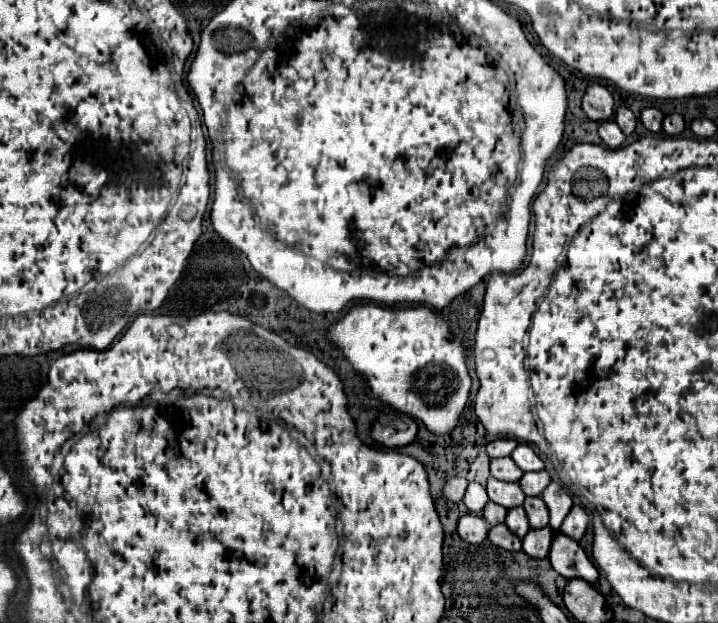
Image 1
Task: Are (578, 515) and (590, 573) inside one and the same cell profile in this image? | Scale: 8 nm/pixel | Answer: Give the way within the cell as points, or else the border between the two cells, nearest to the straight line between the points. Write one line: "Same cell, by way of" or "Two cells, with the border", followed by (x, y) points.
Two cells, with the border (559, 530), (560, 532), (563, 532), (566, 536), (572, 538), (572, 540), (579, 542)

